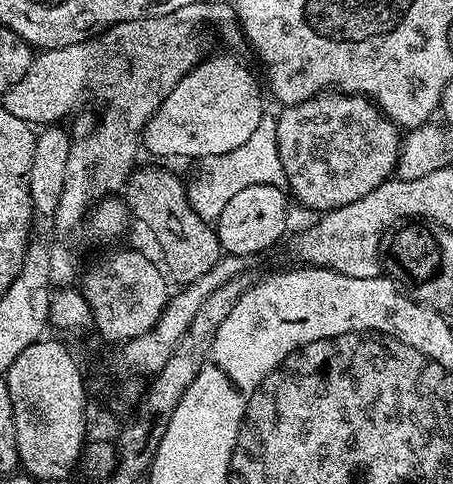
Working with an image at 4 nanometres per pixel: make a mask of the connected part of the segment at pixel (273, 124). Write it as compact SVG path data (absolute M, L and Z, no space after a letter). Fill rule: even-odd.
M269 112L262 113L255 132L239 148L231 152L223 152L219 156L208 159L209 174L188 183L189 203L195 208L198 216L207 223L216 223L217 217L223 212L227 200L235 196L235 192L243 192L251 184L271 184L284 187L286 185L283 172L283 160L279 160L277 147L277 120Z

